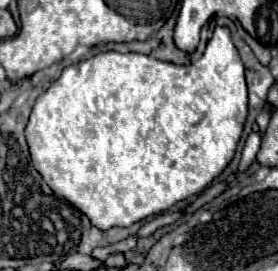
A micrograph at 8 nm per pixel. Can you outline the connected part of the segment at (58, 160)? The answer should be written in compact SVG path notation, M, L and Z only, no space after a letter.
M216 27L212 39L206 45L204 55L192 63L192 65L174 65L166 63L142 53L118 53L118 51L106 51L98 53L90 59L84 59L76 65L70 65L62 71L60 79L56 79L34 103L28 125L26 125L26 141L30 147L30 159L34 169L42 175L42 179L50 185L50 189L64 197L68 203L78 207L94 227L106 231L110 227L130 227L136 221L142 221L150 215L158 215L174 207L176 203L200 193L206 189L214 177L218 177L224 167L230 163L236 151L236 143L240 141L242 127L248 114L248 90L245 81L245 67L240 61L240 55L232 43L230 31L226 27Z

